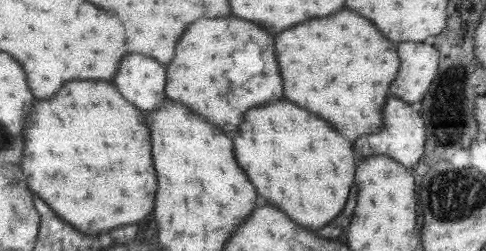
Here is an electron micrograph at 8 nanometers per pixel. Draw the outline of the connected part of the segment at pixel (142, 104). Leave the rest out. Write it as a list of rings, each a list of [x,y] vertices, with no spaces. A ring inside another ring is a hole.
[[[129,54],[121,60],[113,76],[117,92],[143,114],[153,112],[161,102],[165,86],[165,68],[141,54]]]

